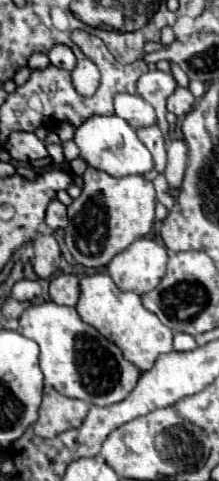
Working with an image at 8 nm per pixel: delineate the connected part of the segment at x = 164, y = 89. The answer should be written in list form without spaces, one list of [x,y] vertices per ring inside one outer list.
[[[159,69],[145,73],[139,83],[137,83],[137,93],[149,101],[153,105],[153,109],[157,111],[157,125],[163,129],[163,133],[167,135],[169,125],[165,121],[165,105],[167,105],[167,97],[177,89],[177,81],[171,73],[163,73]]]

